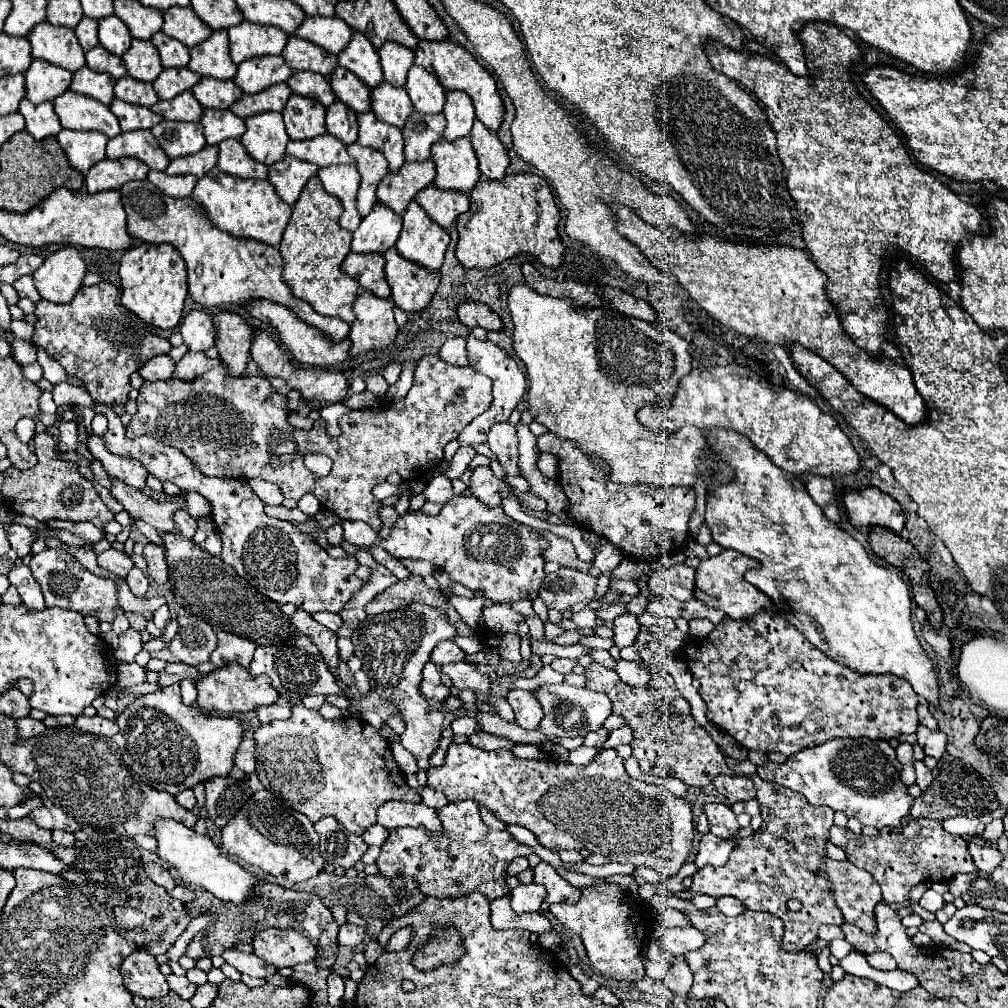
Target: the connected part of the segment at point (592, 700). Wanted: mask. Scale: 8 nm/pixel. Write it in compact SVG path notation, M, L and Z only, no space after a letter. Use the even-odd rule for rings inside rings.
M566 682L562 684L542 684L532 690L534 698L544 710L540 728L546 736L584 736L588 730L598 730L610 716L610 700L602 692L592 692L588 688L576 688Z

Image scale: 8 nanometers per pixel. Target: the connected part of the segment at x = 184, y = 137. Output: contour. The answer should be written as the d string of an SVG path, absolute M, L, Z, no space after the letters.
M162 120L160 124L152 126L152 134L160 142L160 146L168 154L168 158L194 154L206 146L204 130L202 130L200 122Z

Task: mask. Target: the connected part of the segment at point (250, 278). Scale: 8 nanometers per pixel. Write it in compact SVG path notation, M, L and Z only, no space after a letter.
M134 180L124 184L120 188L120 200L128 214L128 234L134 240L154 244L168 242L182 254L188 270L190 296L204 308L216 308L222 304L244 304L246 300L260 296L288 306L290 310L300 314L302 320L310 322L332 340L340 342L342 338L346 338L350 326L344 320L320 316L318 312L314 312L312 306L308 306L308 302L292 294L290 286L282 278L284 262L278 248L256 240L236 240L232 234L218 230L208 220L204 210L194 204L192 198L166 196L148 180Z

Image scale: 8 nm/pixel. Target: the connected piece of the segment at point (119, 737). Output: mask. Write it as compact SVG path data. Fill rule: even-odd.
M178 684L136 698L116 718L116 724L120 732L112 736L112 740L118 744L124 764L136 772L144 784L172 796L214 776L228 776L234 766L236 748L242 742L238 718L208 716L200 712L200 708L186 706Z

